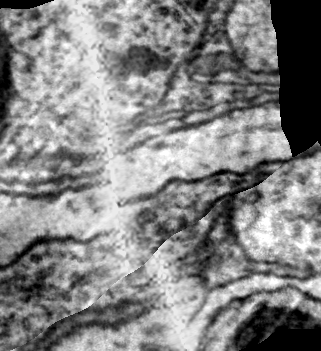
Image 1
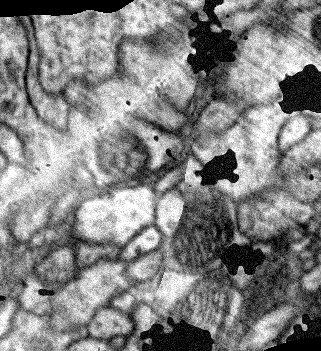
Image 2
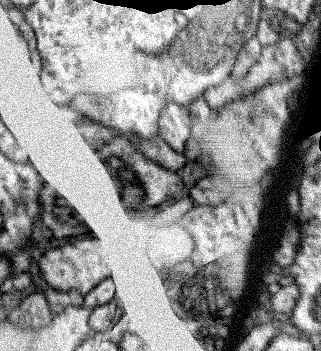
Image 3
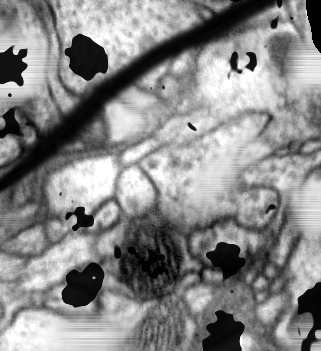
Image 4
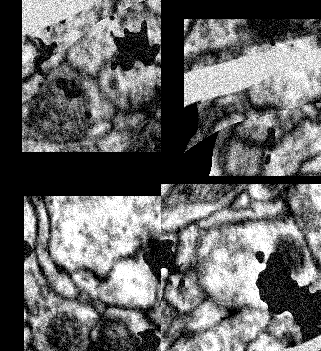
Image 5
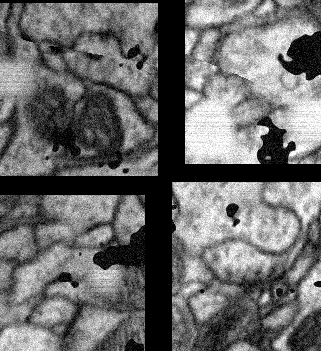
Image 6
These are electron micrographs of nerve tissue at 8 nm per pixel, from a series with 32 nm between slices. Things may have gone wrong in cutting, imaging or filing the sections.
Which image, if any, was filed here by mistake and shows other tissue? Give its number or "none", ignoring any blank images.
1

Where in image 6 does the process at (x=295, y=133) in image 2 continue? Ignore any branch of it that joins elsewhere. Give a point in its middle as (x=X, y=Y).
(x=300, y=145)

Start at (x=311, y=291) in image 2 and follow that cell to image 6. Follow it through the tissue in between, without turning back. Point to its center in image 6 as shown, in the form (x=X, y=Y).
(x=283, y=317)

